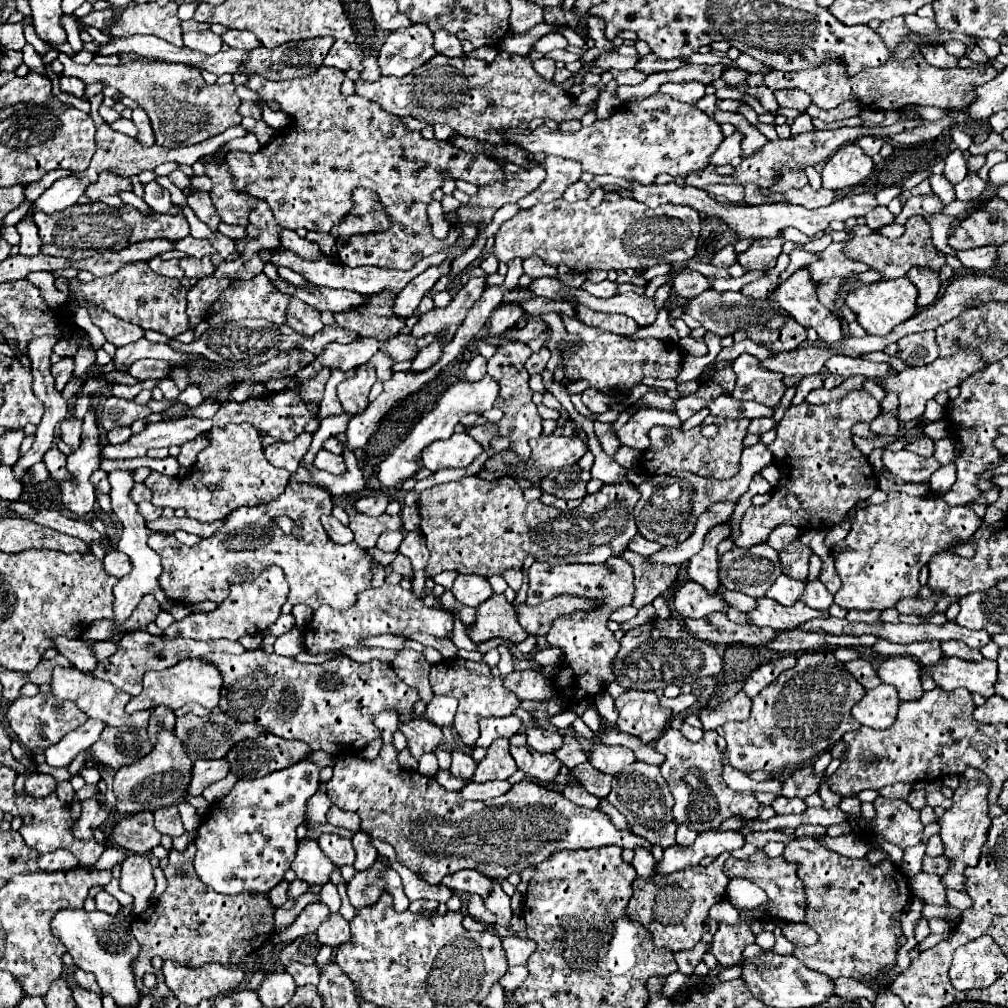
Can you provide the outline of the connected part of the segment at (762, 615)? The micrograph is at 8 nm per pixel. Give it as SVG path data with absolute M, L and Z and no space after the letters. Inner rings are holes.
M758 597L756 607L746 611L746 615L752 625L760 625L760 627L768 625L784 631L784 629L794 629L796 625L810 621L814 617L824 617L826 613L816 613L816 609L810 609L802 601L796 601L792 607L784 607L770 597Z

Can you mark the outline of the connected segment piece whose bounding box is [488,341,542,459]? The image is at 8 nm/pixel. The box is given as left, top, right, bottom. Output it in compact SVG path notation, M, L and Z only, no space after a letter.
M504 341L504 343L500 343L496 355L488 359L488 375L490 377L496 377L496 381L500 381L500 395L496 399L496 407L502 409L504 415L506 415L502 421L498 421L500 433L510 439L510 447L522 459L528 459L530 457L528 439L530 437L538 437L542 433L542 417L538 415L536 405L532 403L532 389L528 385L530 373L524 367L524 363L528 361L530 355L532 355L532 349L526 343Z

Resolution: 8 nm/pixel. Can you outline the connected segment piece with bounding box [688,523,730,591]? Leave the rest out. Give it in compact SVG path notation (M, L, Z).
M720 523L714 525L714 529L708 531L704 537L704 547L700 553L696 553L688 561L688 577L692 581L698 581L704 585L704 589L718 591L720 581L718 581L718 543L730 537L730 523Z

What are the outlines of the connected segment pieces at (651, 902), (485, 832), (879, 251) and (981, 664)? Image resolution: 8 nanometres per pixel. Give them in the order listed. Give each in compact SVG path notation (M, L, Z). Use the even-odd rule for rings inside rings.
M722 853L708 867L700 869L683 869L666 875L664 883L656 887L644 887L640 881L634 885L634 895L626 907L630 919L640 921L652 933L652 941L656 947L666 947L670 951L692 949L704 933L704 921L714 903L722 901L728 885L728 877L724 875L724 861L730 853ZM666 887L666 905L656 905L658 889Z
M378 713L376 727L382 733L382 749L372 761L358 761L358 757L342 757L334 765L334 775L328 781L328 797L334 805L344 811L354 811L360 815L360 829L368 831L372 837L390 843L396 849L396 855L404 855L400 859L408 869L420 871L424 881L430 885L438 885L440 879L448 873L456 873L460 869L476 869L490 879L504 881L510 873L522 873L530 865L538 865L548 859L552 853L560 849L590 849L604 845L620 845L634 849L638 845L650 849L650 843L630 831L620 831L612 825L610 817L602 811L580 809L572 805L562 793L552 791L534 781L520 781L512 785L506 795L500 795L492 801L466 801L460 799L456 791L446 791L434 777L420 775L418 771L406 771L398 765L396 749L392 747L392 735L398 729L400 717L398 713Z
M914 215L906 221L904 227L906 227L906 231L898 239L890 239L880 233L870 233L868 237L852 237L850 241L844 243L842 253L852 261L866 263L872 271L878 271L882 275L882 279L904 277L916 265L924 265L924 267L930 267L936 273L940 273L940 269L946 265L946 255L940 255L940 251L932 243L930 223L924 217Z
M944 657L934 665L920 665L920 675L932 677L934 683L944 691L954 691L956 687L964 687L970 693L980 693L982 697L990 697L990 695L994 695L998 665L996 665L996 661L990 661L990 659L972 663L972 661L964 661L964 659L956 659L956 657Z

